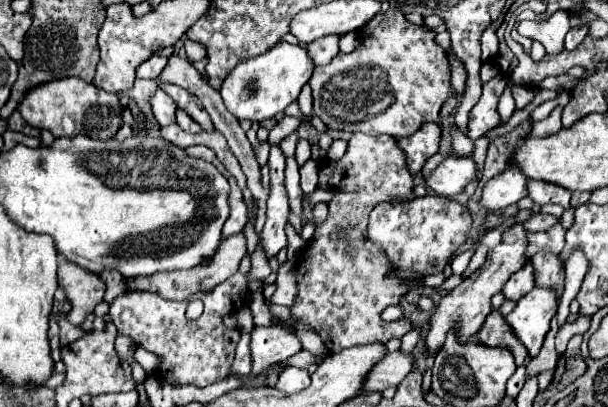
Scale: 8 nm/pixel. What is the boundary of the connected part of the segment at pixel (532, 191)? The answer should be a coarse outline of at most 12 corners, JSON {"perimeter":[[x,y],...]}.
{"perimeter":[[529,181],[535,205],[557,203],[569,209],[571,191],[551,183]]}

